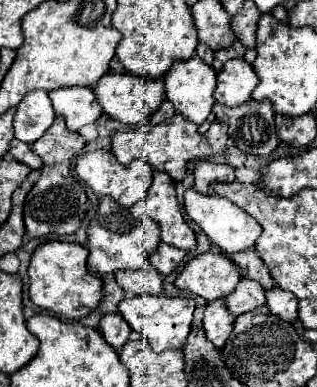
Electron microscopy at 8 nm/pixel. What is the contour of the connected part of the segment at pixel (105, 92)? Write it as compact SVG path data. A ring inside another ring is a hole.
M123 73L123 75L103 75L97 83L97 87L93 89L97 103L103 107L103 113L115 121L127 123L127 125L137 125L143 123L147 117L153 115L153 111L163 103L165 99L165 85L161 81L151 81L151 79L143 79L131 73Z

